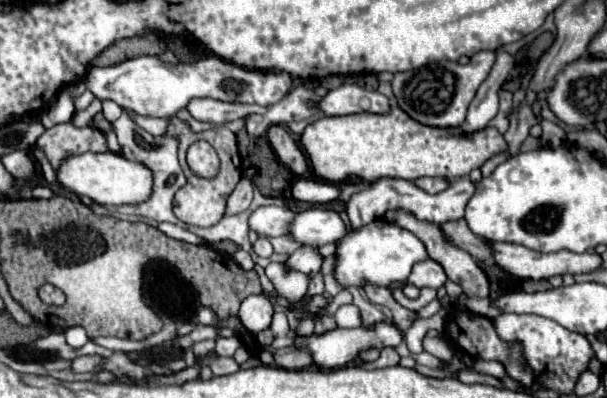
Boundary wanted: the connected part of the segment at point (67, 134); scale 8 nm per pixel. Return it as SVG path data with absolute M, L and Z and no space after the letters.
M72 122L58 124L46 130L36 146L40 146L54 168L60 166L62 158L68 154L84 154L84 152L108 152L106 136L96 128L76 128Z

